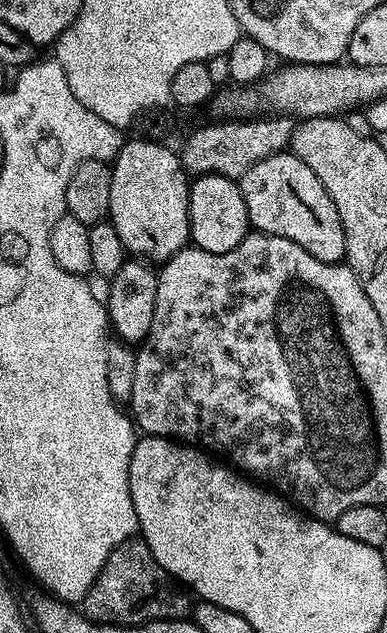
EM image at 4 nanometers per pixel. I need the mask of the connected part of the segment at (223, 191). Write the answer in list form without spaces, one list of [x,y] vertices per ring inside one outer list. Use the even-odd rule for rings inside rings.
[[[202,175],[191,180],[188,188],[188,233],[191,242],[206,253],[230,253],[250,233],[246,201],[240,192],[240,184],[235,179],[221,175]]]

